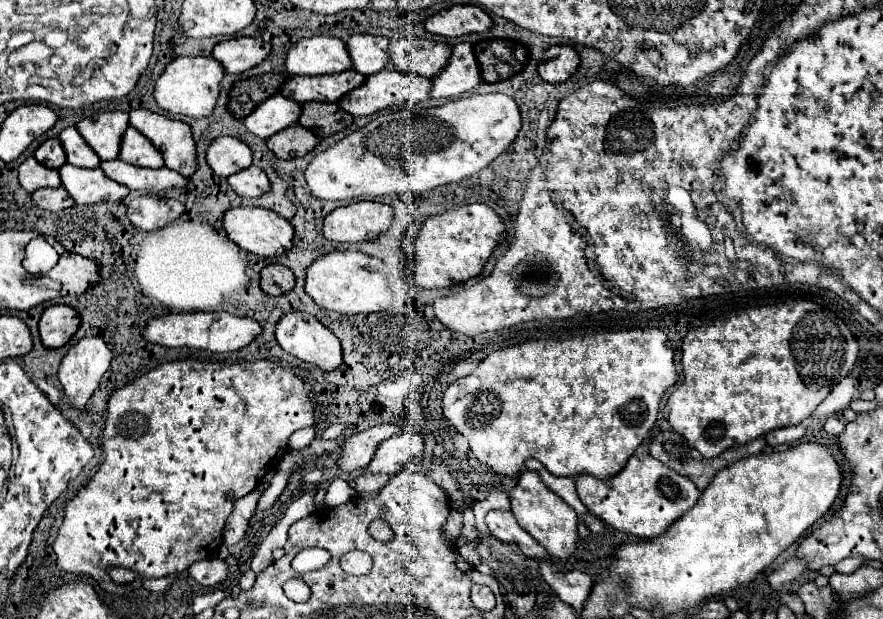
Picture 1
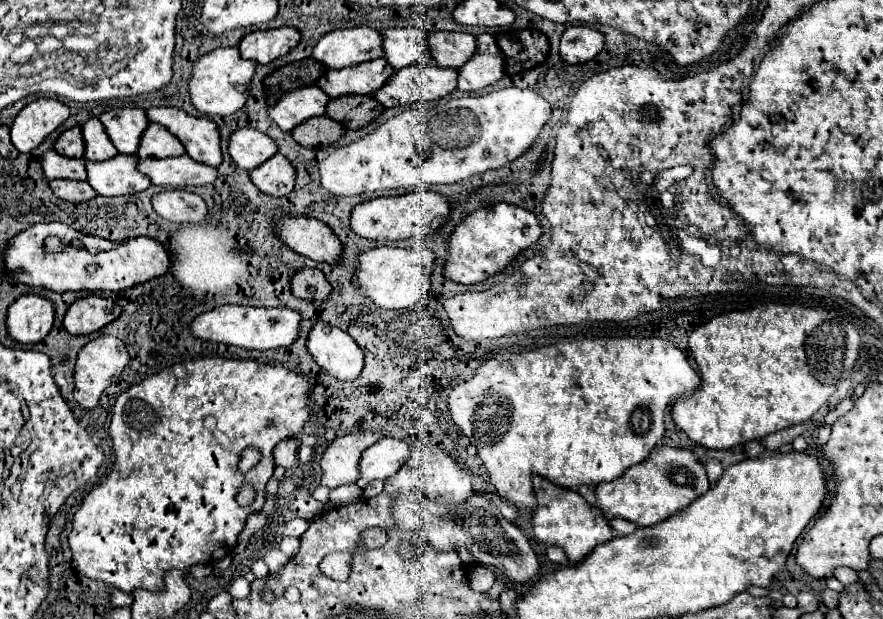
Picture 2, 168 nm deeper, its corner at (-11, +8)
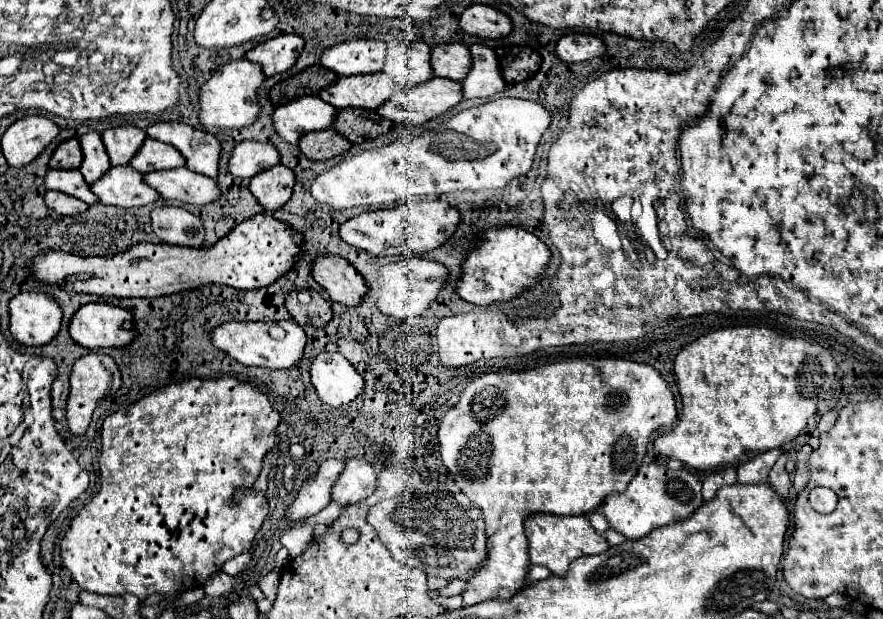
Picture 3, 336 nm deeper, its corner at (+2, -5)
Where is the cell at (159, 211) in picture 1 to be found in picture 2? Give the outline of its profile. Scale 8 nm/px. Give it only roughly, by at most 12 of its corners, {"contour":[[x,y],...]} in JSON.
{"contour":[[188,190],[152,198],[154,210],[174,224],[198,224],[206,202]]}

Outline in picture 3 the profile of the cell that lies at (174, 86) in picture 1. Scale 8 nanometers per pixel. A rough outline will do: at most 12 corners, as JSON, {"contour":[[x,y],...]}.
{"contour":[[229,61],[199,89],[203,127],[241,129],[259,113],[259,63]]}

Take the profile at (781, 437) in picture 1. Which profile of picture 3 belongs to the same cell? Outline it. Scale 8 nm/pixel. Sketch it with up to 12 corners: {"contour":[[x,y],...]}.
{"contour":[[769,449],[739,465],[739,483],[763,483],[781,457]]}

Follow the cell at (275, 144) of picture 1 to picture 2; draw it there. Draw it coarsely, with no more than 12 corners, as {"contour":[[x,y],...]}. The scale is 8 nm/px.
{"contour":[[328,116],[310,118],[292,130],[306,148],[328,148],[344,126]]}

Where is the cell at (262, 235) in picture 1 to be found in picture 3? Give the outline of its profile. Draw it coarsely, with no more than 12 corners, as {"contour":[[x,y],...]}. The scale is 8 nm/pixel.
{"contour":[[315,257],[311,275],[337,303],[359,305],[363,277],[343,257]]}

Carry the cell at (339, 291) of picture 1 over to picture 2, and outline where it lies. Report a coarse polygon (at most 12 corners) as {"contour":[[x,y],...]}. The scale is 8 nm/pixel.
{"contour":[[372,248],[354,280],[380,308],[430,294],[436,254]]}

